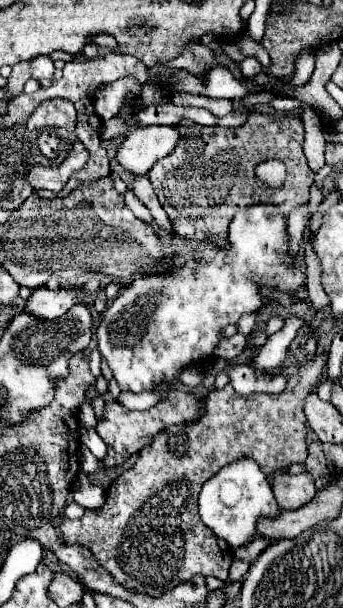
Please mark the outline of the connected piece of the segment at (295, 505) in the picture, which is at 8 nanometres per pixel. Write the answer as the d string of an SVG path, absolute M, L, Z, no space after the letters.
M279 471L273 475L273 495L281 509L299 509L299 505L305 505L315 495L313 475L291 475L287 471Z

